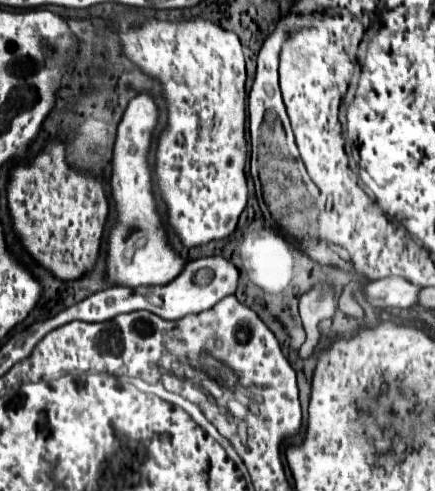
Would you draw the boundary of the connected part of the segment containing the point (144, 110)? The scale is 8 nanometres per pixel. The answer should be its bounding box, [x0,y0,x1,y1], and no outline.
[107,93,185,287]

